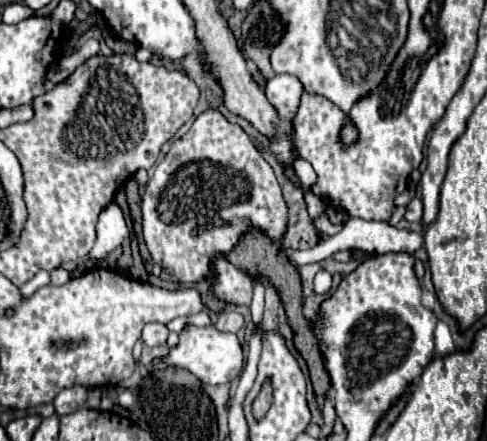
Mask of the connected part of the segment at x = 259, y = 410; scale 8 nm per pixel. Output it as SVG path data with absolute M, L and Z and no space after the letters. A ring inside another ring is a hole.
M265 381L263 387L261 387L261 391L259 391L259 395L257 395L257 399L255 399L253 405L251 405L253 417L255 417L257 421L261 421L261 419L265 417L265 411L269 411L271 401L273 401L273 395L271 395L271 383Z

